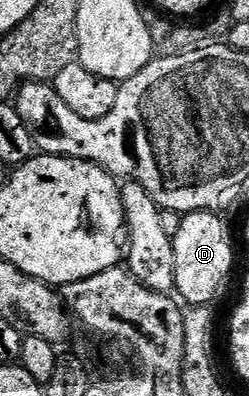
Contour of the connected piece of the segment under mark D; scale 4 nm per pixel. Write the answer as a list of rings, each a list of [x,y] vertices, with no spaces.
[[[208,211],[186,213],[180,218],[177,234],[173,236],[175,251],[173,288],[176,296],[186,306],[210,304],[214,300],[212,297],[220,291],[221,284],[228,279],[229,272],[233,269],[233,241],[229,238],[229,229],[225,226],[223,218],[224,216]]]

